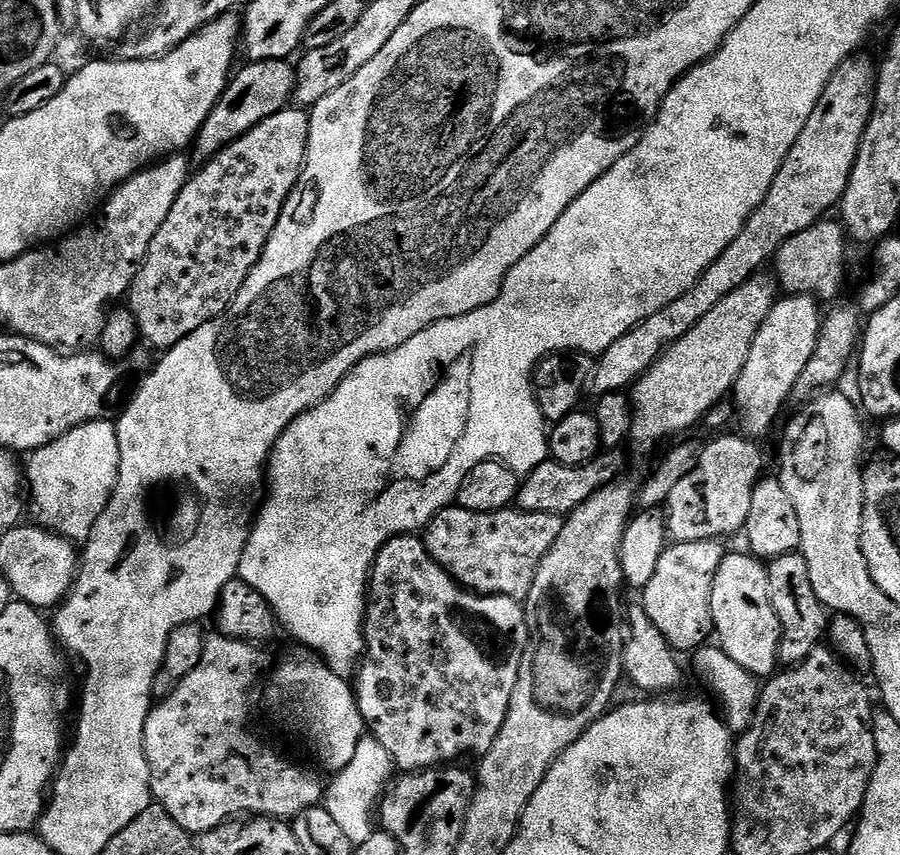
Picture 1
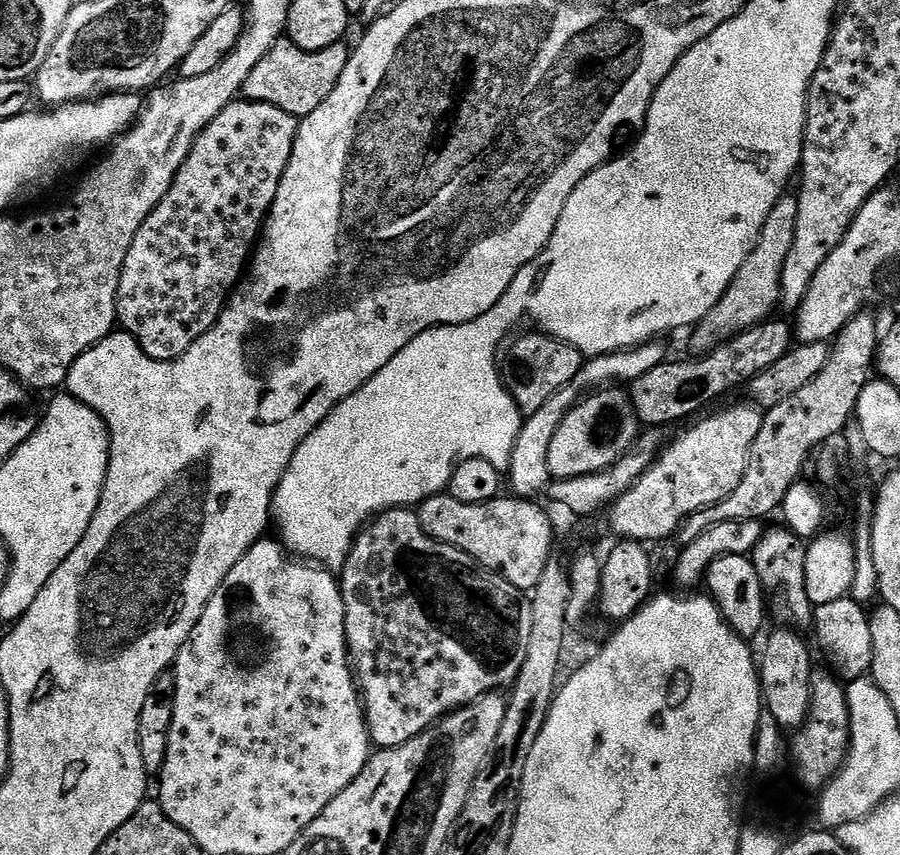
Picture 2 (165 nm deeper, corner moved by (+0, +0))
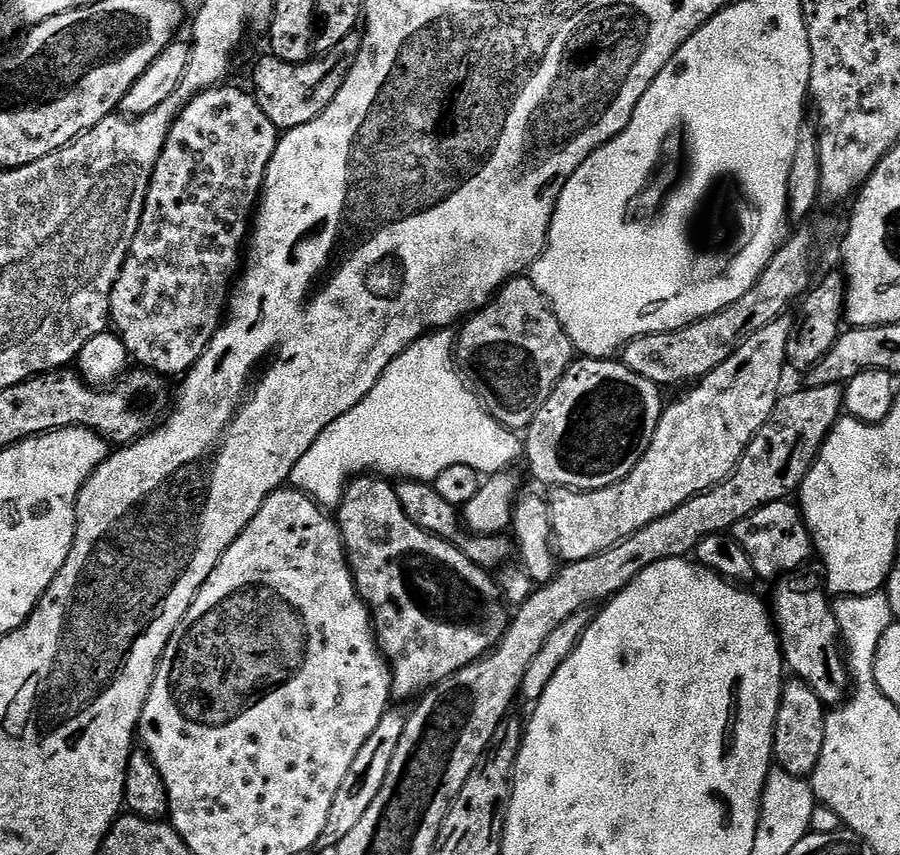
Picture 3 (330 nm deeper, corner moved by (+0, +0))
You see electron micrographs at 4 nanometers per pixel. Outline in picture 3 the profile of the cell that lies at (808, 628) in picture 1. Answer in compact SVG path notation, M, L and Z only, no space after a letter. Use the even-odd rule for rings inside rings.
M785 679L772 747L775 767L786 770L786 774L811 777L814 766L818 766L818 758L822 758L825 715L826 705L820 701L818 694L814 694L814 690L810 690L810 686L806 686L806 682Z

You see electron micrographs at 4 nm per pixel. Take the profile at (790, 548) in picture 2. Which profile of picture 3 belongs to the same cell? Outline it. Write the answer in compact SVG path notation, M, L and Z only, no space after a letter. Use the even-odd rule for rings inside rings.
M789 574L777 581L770 599L770 615L780 638L787 671L795 679L806 682L826 706L839 706L850 692L850 677L842 651L840 627L832 613L825 589L812 576Z

